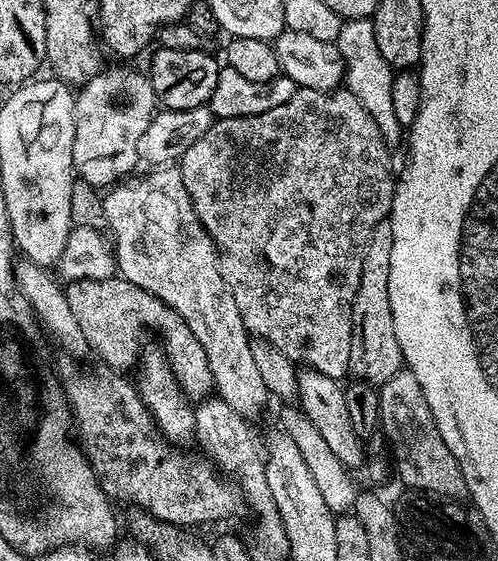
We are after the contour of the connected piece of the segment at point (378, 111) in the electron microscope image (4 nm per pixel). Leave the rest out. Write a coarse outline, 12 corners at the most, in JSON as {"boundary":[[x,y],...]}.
{"boundary":[[371,19],[346,20],[337,46],[346,90],[381,137],[405,128],[393,109],[393,68]]}

